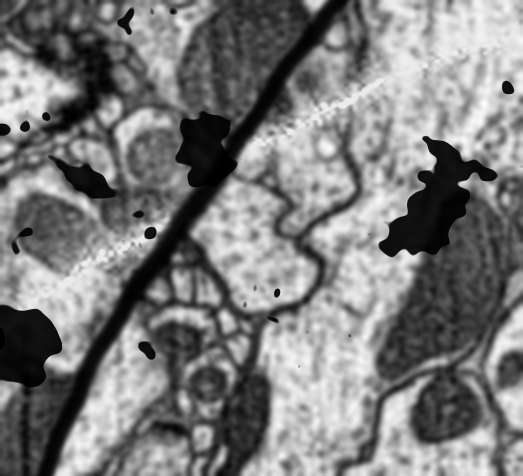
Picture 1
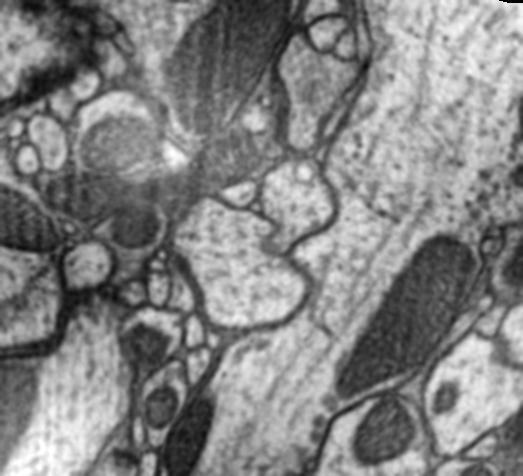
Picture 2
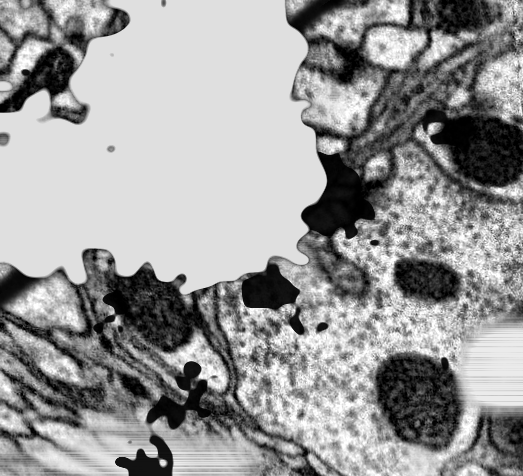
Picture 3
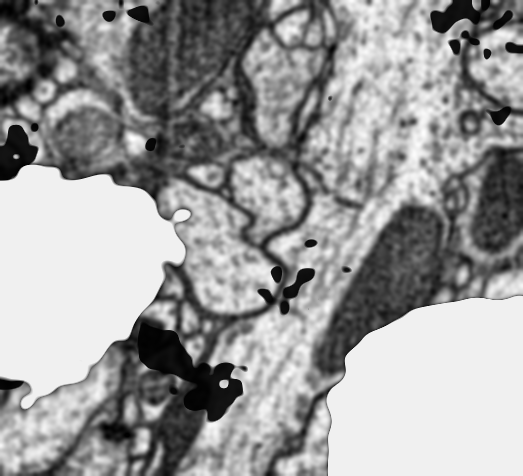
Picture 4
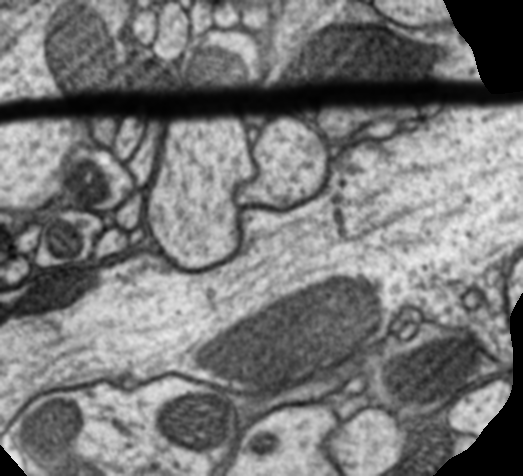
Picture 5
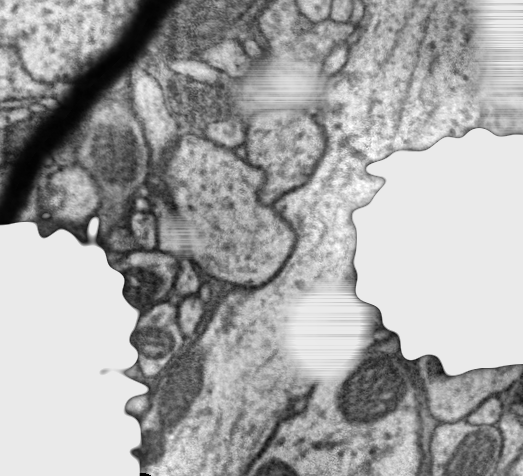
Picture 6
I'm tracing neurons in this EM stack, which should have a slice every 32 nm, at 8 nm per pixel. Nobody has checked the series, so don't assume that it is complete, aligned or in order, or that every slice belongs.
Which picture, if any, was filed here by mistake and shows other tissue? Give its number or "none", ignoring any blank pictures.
3

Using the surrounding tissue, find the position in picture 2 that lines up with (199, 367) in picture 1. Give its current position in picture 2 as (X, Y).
(156, 385)

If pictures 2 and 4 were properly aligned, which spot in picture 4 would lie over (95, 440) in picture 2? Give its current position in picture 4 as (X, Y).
(78, 415)

